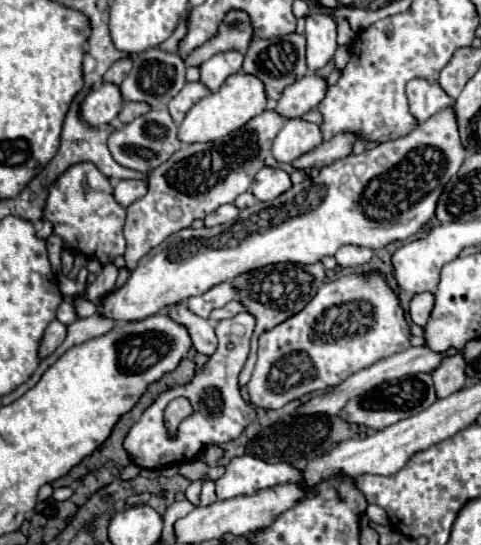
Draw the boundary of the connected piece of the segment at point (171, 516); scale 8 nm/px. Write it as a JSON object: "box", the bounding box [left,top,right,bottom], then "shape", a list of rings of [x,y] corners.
{"box":[164,500,194,526],"shape":[[[188,500],[174,502],[174,504],[168,508],[168,512],[164,514],[164,526],[174,526],[174,522],[176,522],[178,518],[186,516],[192,508],[194,508],[194,504],[192,504],[192,502],[188,502]]]}

